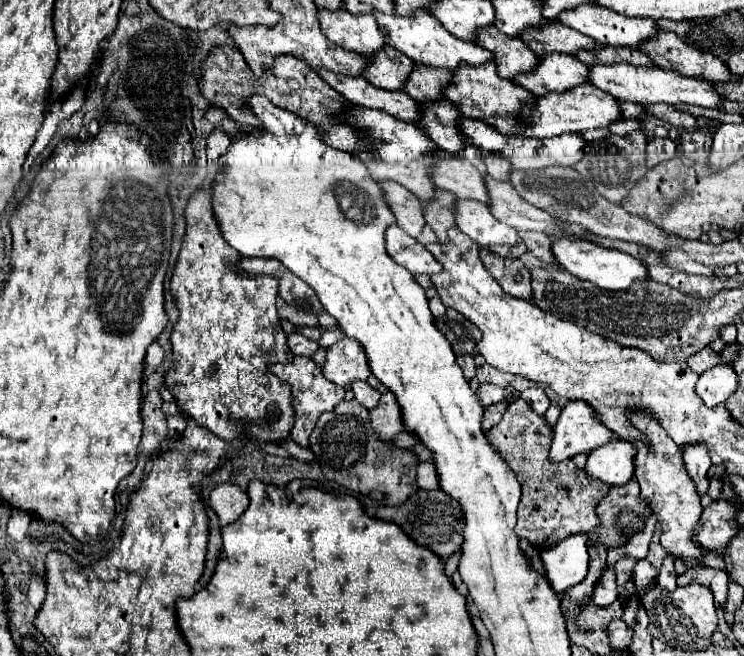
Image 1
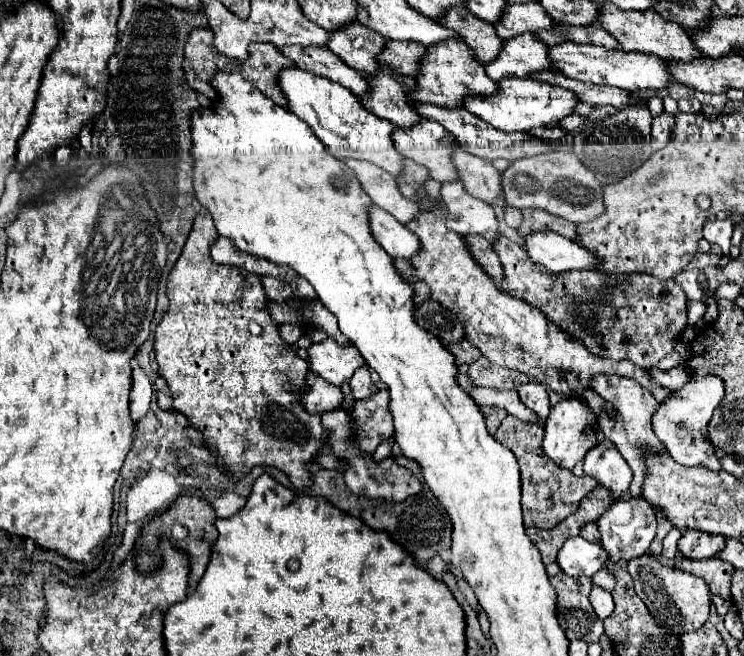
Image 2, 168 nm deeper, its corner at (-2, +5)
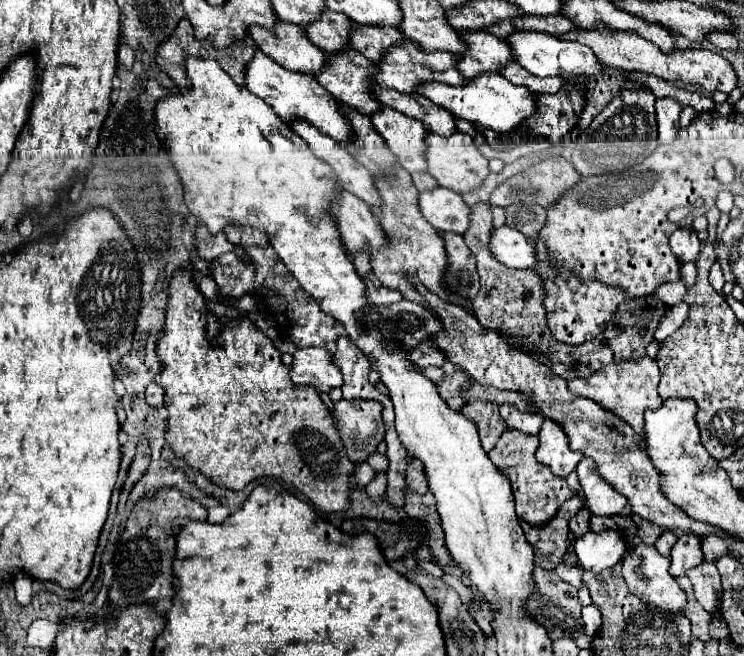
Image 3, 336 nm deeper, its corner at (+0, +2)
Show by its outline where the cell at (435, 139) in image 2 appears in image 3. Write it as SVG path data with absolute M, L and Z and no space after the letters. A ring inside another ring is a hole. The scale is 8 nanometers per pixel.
M385 107L383 113L375 113L375 117L371 117L371 123L385 139L389 149L399 157L401 167L405 167L409 173L427 171L425 139L429 135L429 129L419 119Z

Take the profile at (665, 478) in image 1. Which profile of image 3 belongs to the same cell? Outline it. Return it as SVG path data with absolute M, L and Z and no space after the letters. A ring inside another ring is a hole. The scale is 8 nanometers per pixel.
M643 357L639 361L621 363L621 365L607 365L599 369L599 373L593 373L585 379L571 379L569 389L575 395L595 399L605 409L617 413L623 421L627 421L639 435L643 433L643 413L647 410L655 410L663 403L663 399L657 393L661 373L657 367L657 361L651 357Z

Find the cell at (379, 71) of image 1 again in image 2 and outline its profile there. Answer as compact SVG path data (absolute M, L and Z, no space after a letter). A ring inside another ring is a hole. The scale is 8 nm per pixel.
M349 22L341 26L341 30L329 32L331 52L361 74L373 74L379 68L375 56L383 50L383 46L385 38L359 22Z

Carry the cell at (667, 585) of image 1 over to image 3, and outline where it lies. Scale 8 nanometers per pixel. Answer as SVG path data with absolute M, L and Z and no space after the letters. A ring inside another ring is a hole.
M663 531L663 535L657 539L657 543L655 543L655 549L661 553L661 555L669 555L669 551L671 551L671 547L673 547L673 543L677 541L677 533L673 533L673 531Z

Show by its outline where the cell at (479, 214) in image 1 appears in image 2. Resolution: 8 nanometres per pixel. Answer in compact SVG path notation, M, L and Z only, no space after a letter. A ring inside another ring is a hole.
M445 182L441 184L441 200L447 210L445 226L461 236L481 234L489 242L499 234L497 218L493 208L479 198L473 198L465 192L461 182Z

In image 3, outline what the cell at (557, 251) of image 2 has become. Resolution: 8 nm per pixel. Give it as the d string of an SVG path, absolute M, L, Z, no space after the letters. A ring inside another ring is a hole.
M499 227L491 235L491 247L495 257L513 269L531 269L537 263L537 245L523 233L511 227Z

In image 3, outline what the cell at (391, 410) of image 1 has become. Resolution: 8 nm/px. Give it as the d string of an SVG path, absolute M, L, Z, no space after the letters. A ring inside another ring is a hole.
M341 399L333 407L333 425L339 431L349 461L363 463L385 437L385 423L379 401Z

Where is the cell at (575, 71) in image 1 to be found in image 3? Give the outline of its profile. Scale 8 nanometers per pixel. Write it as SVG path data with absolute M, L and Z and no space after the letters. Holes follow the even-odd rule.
M465 33L467 45L471 45L471 53L467 57L459 57L457 69L463 77L473 79L483 73L499 73L509 63L515 63L511 45L505 39L499 39L491 33Z

